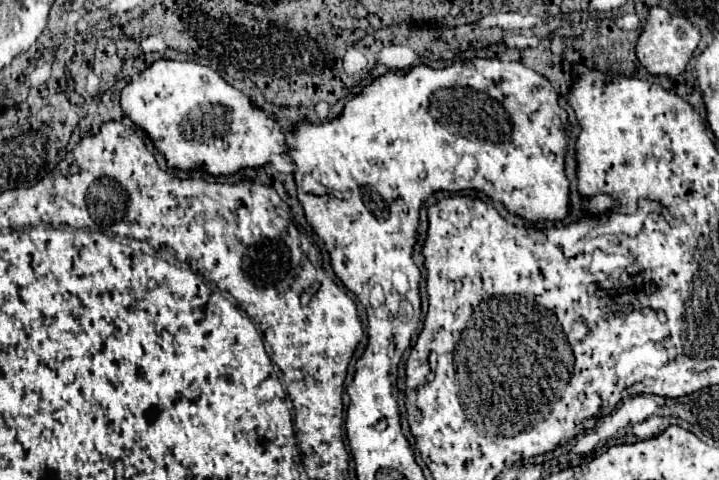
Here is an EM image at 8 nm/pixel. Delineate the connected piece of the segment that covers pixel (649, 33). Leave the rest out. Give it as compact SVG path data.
M651 8L649 10L649 18L647 18L647 26L643 30L643 34L637 40L635 52L639 62L647 68L649 74L653 76L669 76L675 78L681 72L685 72L687 62L691 60L691 54L695 52L697 44L699 44L701 36L699 30L687 20L687 18L679 18L679 16L671 16L665 8Z

